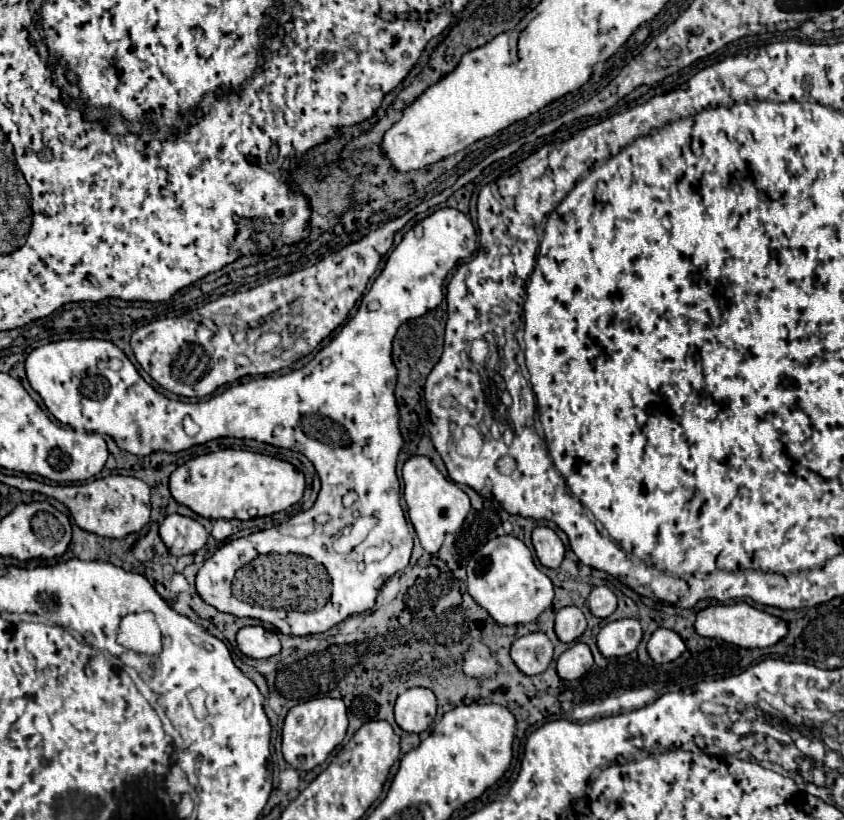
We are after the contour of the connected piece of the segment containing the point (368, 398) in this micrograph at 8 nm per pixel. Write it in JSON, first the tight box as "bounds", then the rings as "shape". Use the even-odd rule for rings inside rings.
{"bounds":[24,208,476,634],"shape":[[[440,208],[432,212],[430,216],[416,222],[388,256],[382,274],[370,288],[372,298],[382,298],[382,304],[376,310],[370,310],[368,304],[362,302],[358,312],[342,326],[332,342],[328,342],[328,346],[324,346],[306,366],[282,376],[262,376],[244,384],[234,384],[202,402],[192,404],[182,400],[170,400],[164,394],[156,392],[138,374],[134,364],[116,344],[96,338],[58,340],[32,350],[24,364],[28,382],[44,400],[48,412],[56,416],[62,424],[70,424],[74,430],[108,434],[118,444],[118,448],[136,456],[148,456],[156,450],[174,454],[216,438],[250,438],[304,454],[314,464],[322,480],[322,490],[316,504],[308,512],[294,516],[288,524],[316,524],[316,518],[322,514],[328,514],[334,520],[330,520],[326,526],[318,526],[318,530],[308,538],[294,538],[280,532],[278,528],[270,528],[254,532],[246,538],[226,542],[198,570],[196,590],[206,604],[214,606],[220,612],[270,622],[282,634],[320,634],[352,614],[372,610],[382,584],[392,574],[404,570],[410,562],[412,534],[400,508],[400,484],[396,474],[402,436],[398,430],[398,406],[394,398],[396,366],[392,359],[392,340],[400,324],[424,316],[442,302],[442,286],[448,272],[464,258],[472,256],[474,250],[476,228],[466,214],[456,208]],[[110,360],[120,360],[122,366],[118,370],[110,368]],[[350,490],[358,492],[358,502],[354,502],[346,512],[350,516],[352,512],[358,512],[362,516],[376,516],[376,538],[368,538],[348,554],[338,554],[332,548],[332,542],[340,534],[344,516],[342,510],[346,508],[342,504],[342,498]],[[260,578],[264,578],[264,588],[256,590],[256,582],[260,582]]]}

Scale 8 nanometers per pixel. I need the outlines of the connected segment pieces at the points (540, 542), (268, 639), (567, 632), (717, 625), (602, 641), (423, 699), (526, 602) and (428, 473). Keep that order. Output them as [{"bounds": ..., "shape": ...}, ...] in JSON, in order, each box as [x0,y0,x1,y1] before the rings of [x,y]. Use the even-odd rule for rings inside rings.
[{"bounds":[532,526,564,568],"shape":[[[538,526],[532,532],[532,544],[542,566],[558,568],[564,558],[564,544],[558,534],[548,526]]]},{"bounds":[236,626,280,658],"shape":[[[244,626],[236,640],[240,652],[250,658],[272,658],[280,654],[278,634],[262,626]]]},{"bounds":[556,606,586,642],"shape":[[[566,606],[556,612],[556,636],[560,642],[574,642],[586,630],[586,618],[580,608]]]},{"bounds":[694,602,786,648],"shape":[[[736,602],[736,604],[714,604],[704,610],[696,612],[694,628],[700,636],[706,638],[718,638],[728,644],[736,644],[742,648],[768,648],[776,644],[780,638],[786,636],[786,622],[770,616],[746,602]]]},{"bounds":[598,618,642,656],"shape":[[[622,618],[616,622],[608,622],[598,632],[598,650],[602,656],[626,656],[634,652],[642,640],[642,626],[634,618]]]},{"bounds":[396,688,436,732],"shape":[[[410,688],[396,700],[396,722],[406,732],[424,732],[436,718],[436,696],[428,688]]]},{"bounds":[468,536,552,626],"shape":[[[498,536],[486,542],[468,562],[468,594],[502,626],[534,622],[552,606],[552,580],[536,568],[530,550],[516,536]]]},{"bounds":[402,456,470,554],"shape":[[[410,456],[404,462],[402,478],[404,478],[404,500],[408,504],[410,522],[420,538],[422,548],[434,554],[440,550],[444,536],[450,532],[456,532],[462,526],[470,510],[470,498],[452,480],[444,478],[426,456]]]}]

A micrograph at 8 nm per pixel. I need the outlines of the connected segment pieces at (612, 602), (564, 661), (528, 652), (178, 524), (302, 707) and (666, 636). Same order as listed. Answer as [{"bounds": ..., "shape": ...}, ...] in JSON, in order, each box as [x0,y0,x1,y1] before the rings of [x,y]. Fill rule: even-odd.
[{"bounds":[588,586,616,618],"shape":[[[596,586],[588,598],[590,612],[598,618],[608,618],[616,610],[616,596],[606,586]]]},{"bounds":[556,642,594,680],"shape":[[[576,642],[566,652],[562,652],[560,658],[558,658],[558,662],[556,662],[558,676],[564,678],[564,680],[576,680],[576,678],[584,676],[590,670],[592,664],[594,664],[592,652],[582,642]]]},{"bounds":[510,632,554,676],"shape":[[[532,632],[512,644],[510,658],[528,676],[542,674],[552,662],[554,646],[544,632]]]},{"bounds":[160,514,208,556],"shape":[[[170,514],[160,524],[160,538],[174,556],[184,556],[200,550],[206,544],[208,532],[188,516]]]},{"bounds":[282,698,348,772],"shape":[[[314,698],[304,704],[298,704],[290,708],[290,712],[286,714],[284,726],[282,726],[284,760],[292,768],[300,772],[308,772],[328,758],[328,754],[344,740],[346,730],[348,730],[348,716],[346,716],[346,706],[342,700]]]},{"bounds":[648,628,686,662],"shape":[[[658,628],[648,640],[648,654],[654,662],[672,662],[686,650],[682,638],[668,628]]]}]

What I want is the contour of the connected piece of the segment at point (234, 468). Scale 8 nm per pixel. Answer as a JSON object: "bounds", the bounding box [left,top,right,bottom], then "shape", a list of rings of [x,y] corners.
{"bounds":[170,450,304,520],"shape":[[[220,450],[198,456],[178,466],[170,476],[170,492],[174,500],[202,518],[252,520],[270,516],[296,504],[304,490],[304,474],[290,462],[246,450]]]}

